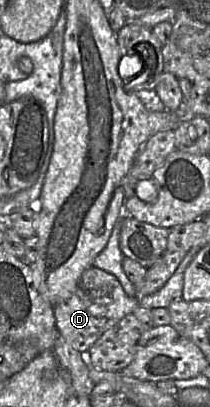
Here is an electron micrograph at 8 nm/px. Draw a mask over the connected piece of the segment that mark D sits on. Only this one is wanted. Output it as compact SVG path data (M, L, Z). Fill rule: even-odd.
M91 266L83 272L71 296L53 305L55 325L58 335L82 353L137 306L138 298L128 296L113 275Z

